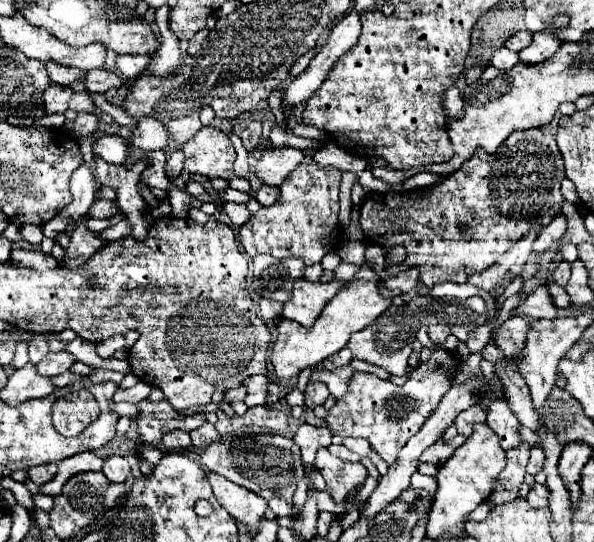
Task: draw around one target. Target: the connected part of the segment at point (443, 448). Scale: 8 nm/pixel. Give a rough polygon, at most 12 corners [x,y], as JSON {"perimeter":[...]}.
{"perimeter":[[460,434],[452,440],[442,440],[426,454],[422,462],[446,462],[466,438]]}

